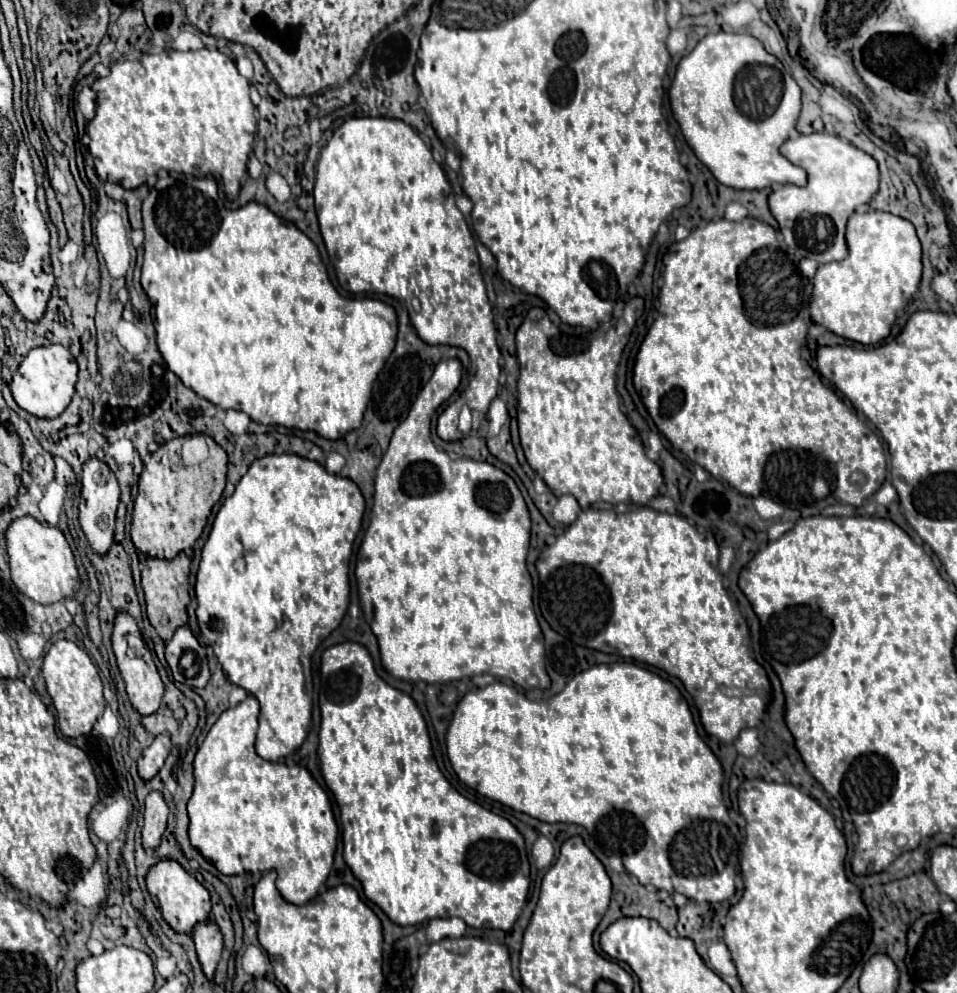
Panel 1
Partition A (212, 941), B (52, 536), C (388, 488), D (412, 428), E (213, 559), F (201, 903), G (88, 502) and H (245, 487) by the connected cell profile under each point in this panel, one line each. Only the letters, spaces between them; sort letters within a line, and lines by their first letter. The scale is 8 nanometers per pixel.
A
B
C D
E H
F
G

